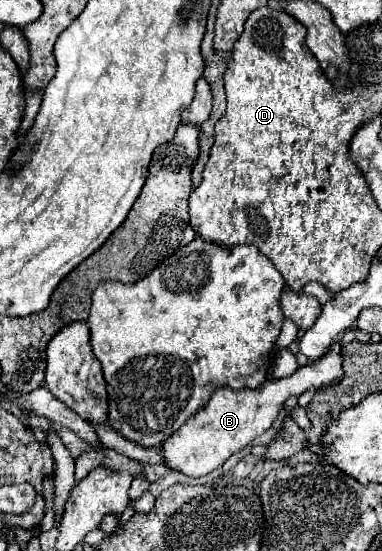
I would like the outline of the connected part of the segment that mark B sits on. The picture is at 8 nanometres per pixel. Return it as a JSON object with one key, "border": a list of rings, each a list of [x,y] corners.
{"border":[[[326,352],[320,360],[314,364],[298,368],[292,376],[278,378],[278,380],[266,380],[260,384],[260,388],[242,388],[242,390],[232,390],[232,388],[218,388],[206,408],[196,412],[182,428],[180,432],[172,434],[164,444],[162,444],[162,456],[164,464],[184,472],[192,478],[200,478],[204,474],[210,474],[212,470],[220,468],[228,456],[236,454],[254,438],[258,438],[262,432],[266,432],[276,416],[282,410],[282,404],[290,396],[300,396],[306,390],[318,390],[324,386],[330,386],[334,380],[342,380],[342,354],[336,352]]]}

